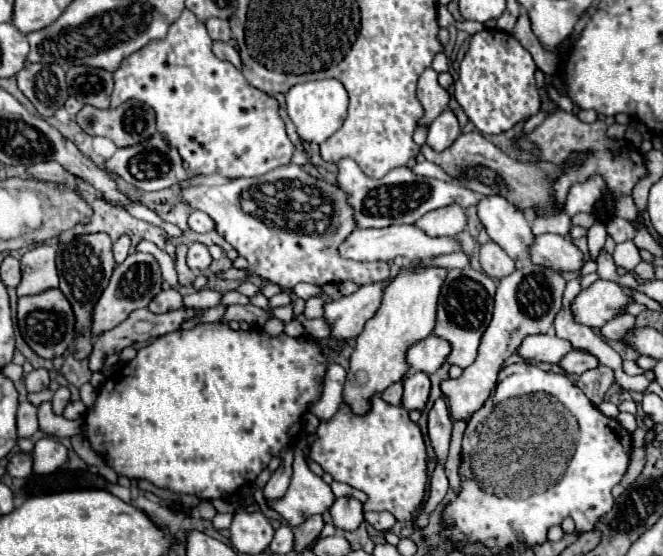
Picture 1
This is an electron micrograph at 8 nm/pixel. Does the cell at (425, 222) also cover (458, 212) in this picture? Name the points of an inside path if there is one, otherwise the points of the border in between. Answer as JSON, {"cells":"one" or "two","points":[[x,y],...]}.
{"cells":"one","points":[[442,225]]}

